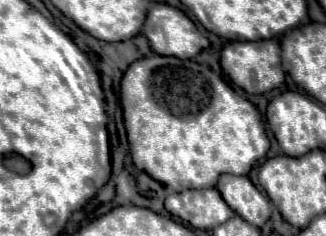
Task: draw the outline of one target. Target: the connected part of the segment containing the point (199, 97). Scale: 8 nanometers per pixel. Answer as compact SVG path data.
M151 54L133 62L121 80L121 106L135 166L175 192L189 188L213 188L217 178L225 172L249 174L253 164L265 158L269 150L259 110L223 82L209 66L201 66L195 60Z

